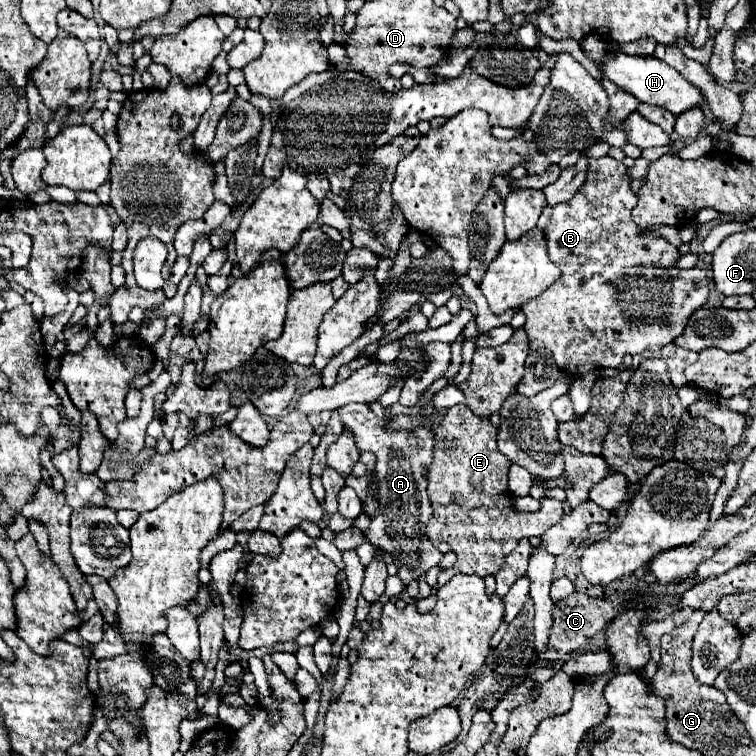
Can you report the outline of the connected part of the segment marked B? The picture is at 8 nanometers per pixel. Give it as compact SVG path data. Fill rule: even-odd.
M602 156L598 160L590 160L588 162L586 182L580 186L576 196L570 202L564 202L564 204L558 204L558 206L552 208L552 216L550 216L550 222L548 222L548 228L546 228L544 236L546 236L546 244L548 244L548 256L550 256L550 260L556 266L560 266L562 276L548 290L544 290L538 298L526 302L522 306L522 312L526 314L524 330L528 334L530 350L548 348L552 352L552 358L554 358L554 362L556 362L556 366L560 368L562 374L580 376L580 374L586 374L586 372L592 372L592 370L598 370L598 368L606 368L606 366L618 368L626 354L634 356L634 354L642 354L646 350L660 350L666 344L674 342L674 338L678 338L684 332L684 326L688 324L688 318L696 310L700 310L700 308L704 308L708 304L708 294L710 294L710 276L708 276L708 272L704 268L698 268L698 266L692 268L692 270L676 268L676 262L682 256L678 246L672 246L668 240L664 240L656 232L644 232L642 228L636 226L636 222L632 222L630 212L636 206L636 194L630 190L630 182L632 180L628 178L628 166L624 166L622 162L618 162L618 160L610 158L610 156Z

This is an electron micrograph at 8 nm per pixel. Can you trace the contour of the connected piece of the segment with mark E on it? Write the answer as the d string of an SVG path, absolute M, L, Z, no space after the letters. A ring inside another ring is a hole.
M468 406L448 408L434 430L434 462L428 474L428 496L434 508L434 518L426 532L428 540L432 544L448 542L458 556L456 570L480 578L496 576L504 558L520 540L542 536L564 516L562 504L552 498L546 498L544 506L534 514L514 508L508 490L510 462L500 454L496 436L498 428L486 418L474 416Z

